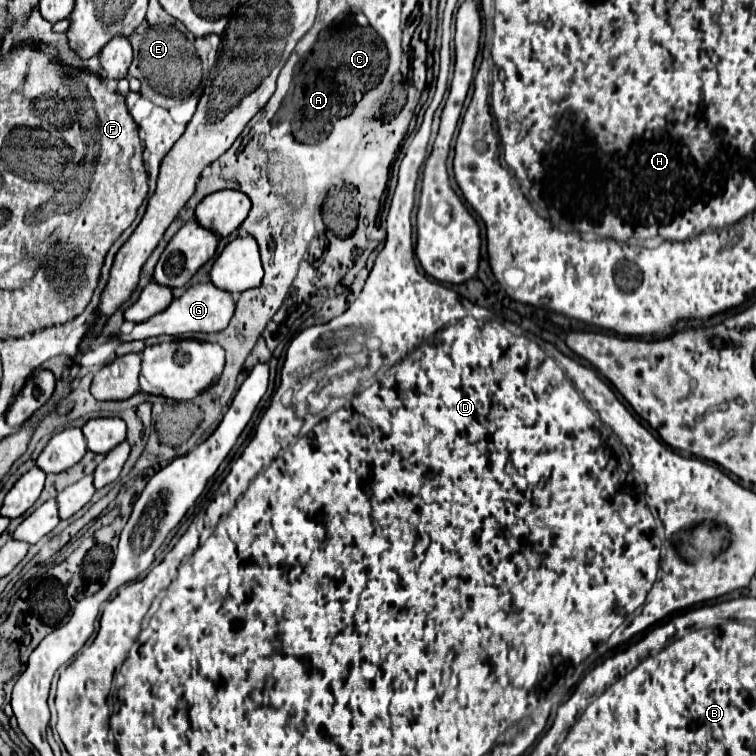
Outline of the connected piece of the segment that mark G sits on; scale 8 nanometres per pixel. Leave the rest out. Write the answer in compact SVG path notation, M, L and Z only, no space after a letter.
M213 282L207 284L195 284L191 288L185 290L185 294L181 298L175 298L171 302L169 308L165 308L165 312L159 312L155 316L151 316L149 320L135 324L131 334L117 334L117 338L121 340L145 340L149 336L159 336L159 334L185 334L185 332L219 332L223 328L227 328L231 316L235 314L235 298L231 292L225 292L217 286L213 286Z

